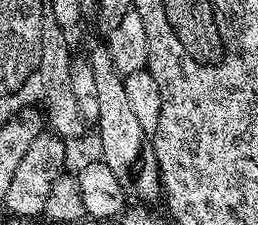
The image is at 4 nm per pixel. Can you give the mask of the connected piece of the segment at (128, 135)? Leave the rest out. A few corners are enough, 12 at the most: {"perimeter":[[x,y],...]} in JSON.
{"perimeter":[[108,47],[93,48],[99,159],[126,197],[162,195],[150,133]]}

